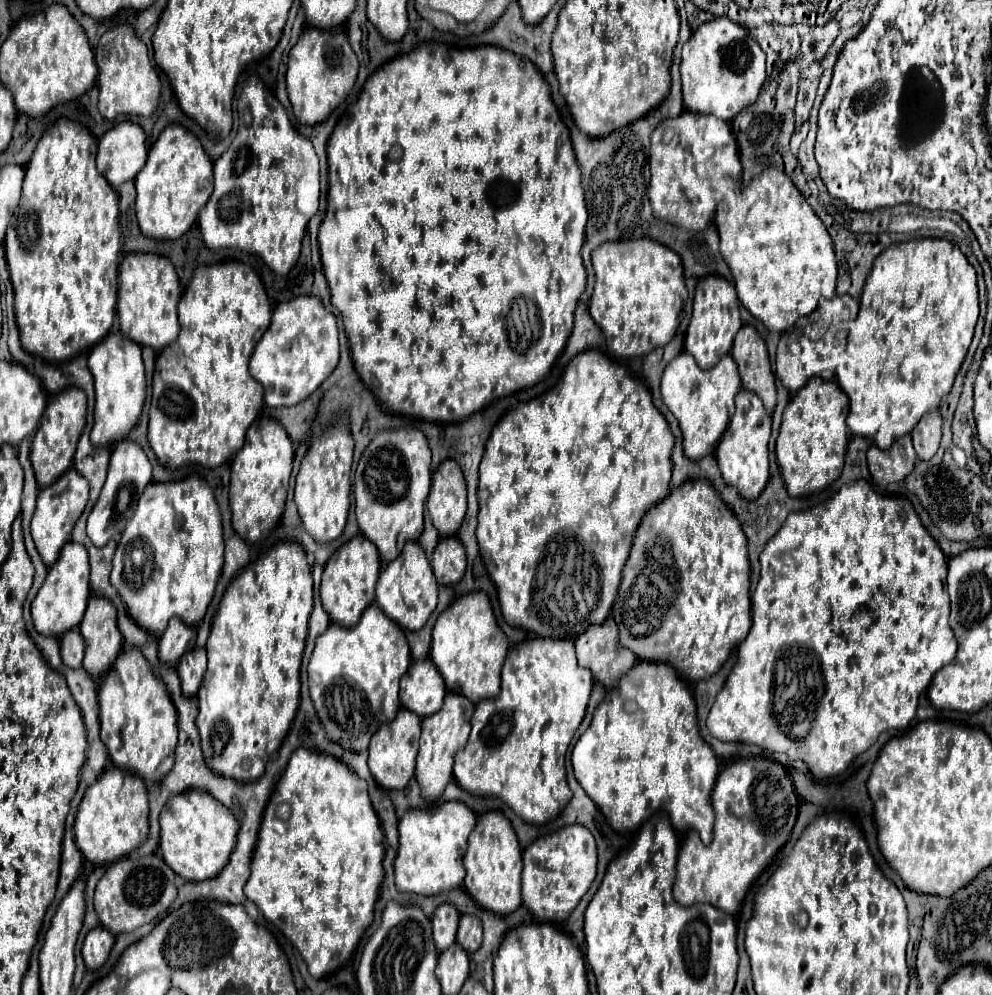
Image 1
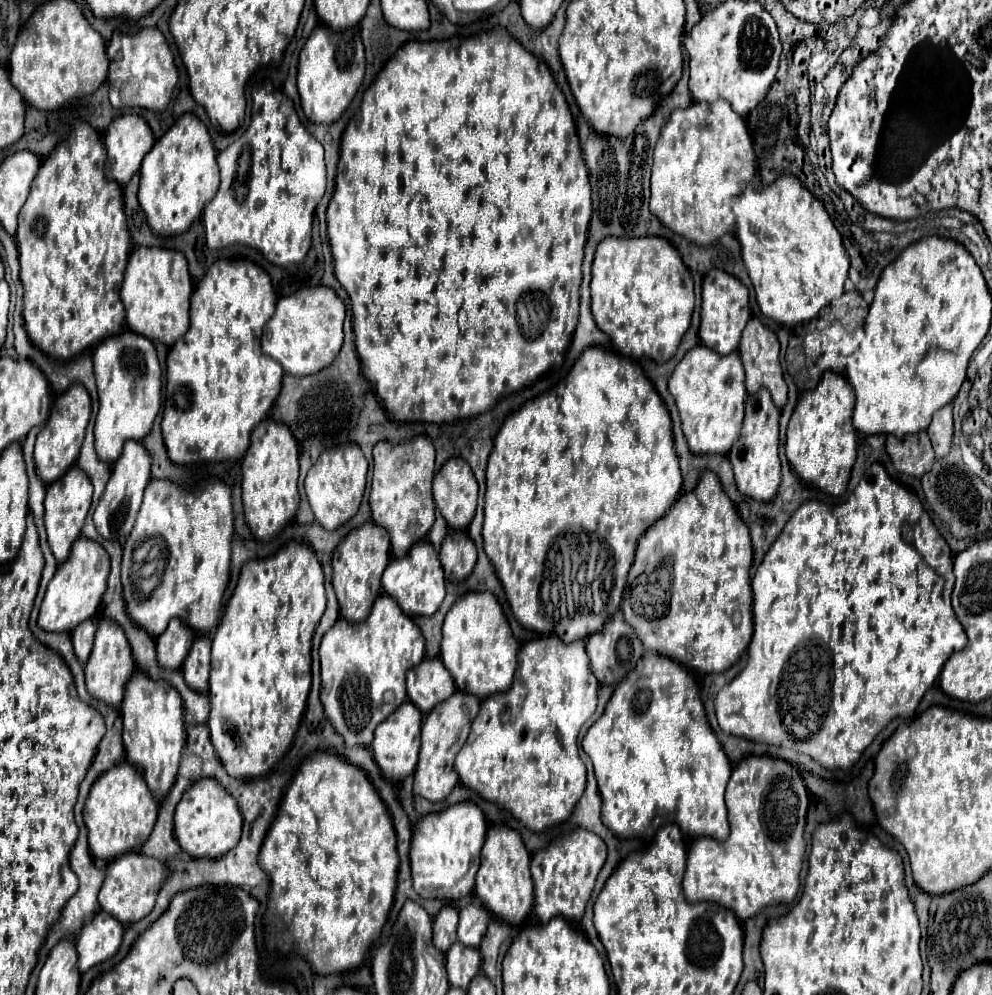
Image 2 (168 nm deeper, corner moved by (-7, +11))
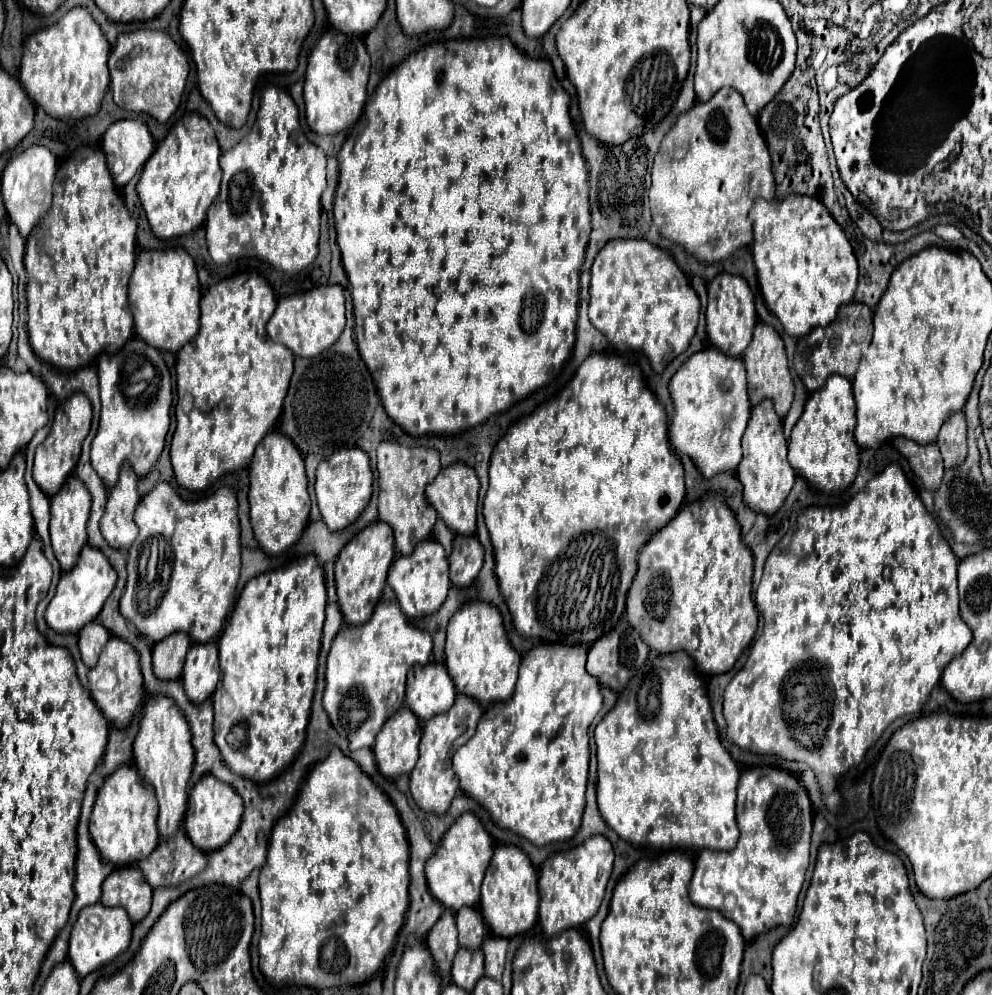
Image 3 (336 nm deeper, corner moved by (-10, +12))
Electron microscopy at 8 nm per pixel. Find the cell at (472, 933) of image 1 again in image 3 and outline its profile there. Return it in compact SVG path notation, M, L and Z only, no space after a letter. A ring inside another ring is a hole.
M461 908L455 914L455 922L457 922L459 946L469 948L469 950L479 950L481 944L483 944L485 934L487 934L487 928L485 928L485 922L483 922L479 910Z

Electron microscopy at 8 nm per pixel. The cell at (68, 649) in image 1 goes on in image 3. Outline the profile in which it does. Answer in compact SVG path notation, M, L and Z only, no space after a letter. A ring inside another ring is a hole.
M99 620L89 622L79 632L79 650L87 668L93 668L93 664L97 664L97 656L101 654L101 648L105 646L105 640L109 640L109 636L111 632L103 624L99 624Z

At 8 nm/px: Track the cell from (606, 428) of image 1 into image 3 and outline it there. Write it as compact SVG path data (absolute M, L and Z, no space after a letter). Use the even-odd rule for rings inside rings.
M591 354L585 364L577 370L575 378L558 396L545 401L530 414L517 419L505 432L505 436L495 444L491 466L489 466L489 490L483 500L483 516L491 534L491 542L495 548L495 572L497 582L501 584L501 594L509 606L513 616L515 630L525 638L541 638L545 642L557 644L581 644L589 646L603 628L609 624L609 630L619 622L625 610L627 590L637 572L637 554L639 548L653 536L653 532L661 530L681 508L685 498L685 482L683 482L683 466L675 452L669 448L667 438L667 416L659 400L651 390L647 390L643 376L635 370L623 356L615 354Z

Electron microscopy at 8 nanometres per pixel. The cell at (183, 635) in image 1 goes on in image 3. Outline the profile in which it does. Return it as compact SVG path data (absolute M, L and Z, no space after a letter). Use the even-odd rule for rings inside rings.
M177 632L153 646L153 672L159 680L175 680L181 676L185 654L191 646L189 636Z

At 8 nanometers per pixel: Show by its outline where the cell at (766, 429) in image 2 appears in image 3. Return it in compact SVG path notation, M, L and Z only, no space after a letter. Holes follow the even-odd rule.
M763 400L751 410L751 420L743 434L743 460L737 468L737 480L743 484L745 506L761 514L777 512L793 488L795 470L787 462L787 440L783 436L783 424L771 400Z

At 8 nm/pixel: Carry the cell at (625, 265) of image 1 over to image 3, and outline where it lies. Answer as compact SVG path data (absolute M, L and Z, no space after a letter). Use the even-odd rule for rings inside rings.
M611 240L597 254L591 268L591 286L589 286L589 320L591 324L605 334L605 338L619 352L643 352L655 372L663 372L665 366L679 356L691 342L697 318L699 318L699 298L689 286L685 274L679 270L675 260L667 250L653 246L647 240Z

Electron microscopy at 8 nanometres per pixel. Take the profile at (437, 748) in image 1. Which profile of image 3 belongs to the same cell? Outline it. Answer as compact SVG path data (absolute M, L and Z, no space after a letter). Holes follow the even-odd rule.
M459 694L455 704L445 714L433 716L433 720L425 722L421 744L419 744L419 760L409 774L411 796L423 812L443 816L449 810L451 800L459 790L459 782L457 782L457 778L449 766L451 748L455 742L467 740L469 732L473 732L477 728L477 722L481 716L483 716L483 708L475 700L469 700L469 696Z

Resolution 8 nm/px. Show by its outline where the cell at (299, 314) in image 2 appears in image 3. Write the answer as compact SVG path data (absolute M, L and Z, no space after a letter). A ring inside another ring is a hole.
M327 284L327 286L313 288L309 292L281 298L275 308L275 314L267 324L267 334L275 342L283 342L289 350L293 350L295 356L313 358L323 350L331 348L339 340L343 328L345 328L343 288L339 284Z

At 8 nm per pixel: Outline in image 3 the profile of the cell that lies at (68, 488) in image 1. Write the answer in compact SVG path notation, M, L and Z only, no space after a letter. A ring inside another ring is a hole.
M71 476L65 486L51 498L51 544L53 552L61 564L63 572L69 572L81 552L81 546L87 544L87 520L89 520L91 496L85 484L77 476Z

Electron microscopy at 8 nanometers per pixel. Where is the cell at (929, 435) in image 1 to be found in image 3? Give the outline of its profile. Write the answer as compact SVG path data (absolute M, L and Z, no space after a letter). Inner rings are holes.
M953 414L941 428L937 444L941 448L945 468L955 468L965 462L967 456L967 422L965 414Z

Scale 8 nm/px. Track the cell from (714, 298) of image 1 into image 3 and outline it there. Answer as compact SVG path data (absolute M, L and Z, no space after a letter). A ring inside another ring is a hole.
M727 272L717 274L709 282L709 304L707 304L705 316L707 316L707 336L709 336L711 344L717 350L725 352L727 356L739 358L745 352L745 348L749 346L749 340L753 336L753 326L757 322L753 292L751 292L747 280L741 276L727 274Z

